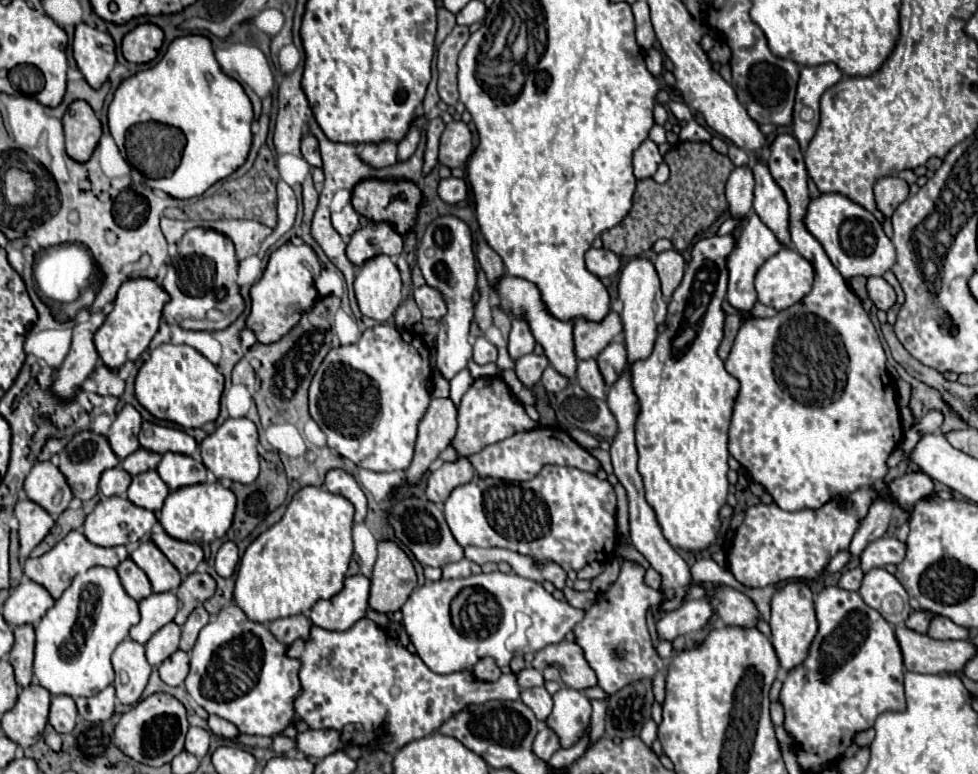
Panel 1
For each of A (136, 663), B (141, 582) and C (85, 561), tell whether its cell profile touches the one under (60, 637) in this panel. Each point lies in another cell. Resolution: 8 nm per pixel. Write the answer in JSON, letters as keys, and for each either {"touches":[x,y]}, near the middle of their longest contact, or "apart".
{"A":{"touches":[112,663]},"B":{"touches":[124,587]},"C":{"touches":[82,573]}}

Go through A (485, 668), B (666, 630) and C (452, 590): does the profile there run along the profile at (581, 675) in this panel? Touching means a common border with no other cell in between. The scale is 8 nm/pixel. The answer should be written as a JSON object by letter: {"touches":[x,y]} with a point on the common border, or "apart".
{"A":"apart","B":"apart","C":{"touches":[550,644]}}

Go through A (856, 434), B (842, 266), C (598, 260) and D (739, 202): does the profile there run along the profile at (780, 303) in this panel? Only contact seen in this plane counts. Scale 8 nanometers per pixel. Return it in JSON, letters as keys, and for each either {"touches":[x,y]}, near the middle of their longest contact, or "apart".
{"A":{"touches":[813,276]},"B":"apart","C":"apart","D":"apart"}

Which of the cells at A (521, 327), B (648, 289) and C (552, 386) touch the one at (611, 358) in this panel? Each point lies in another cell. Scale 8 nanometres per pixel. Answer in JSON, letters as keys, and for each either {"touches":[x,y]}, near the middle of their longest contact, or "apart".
{"A":"apart","B":{"touches":[626,351]},"C":"apart"}

